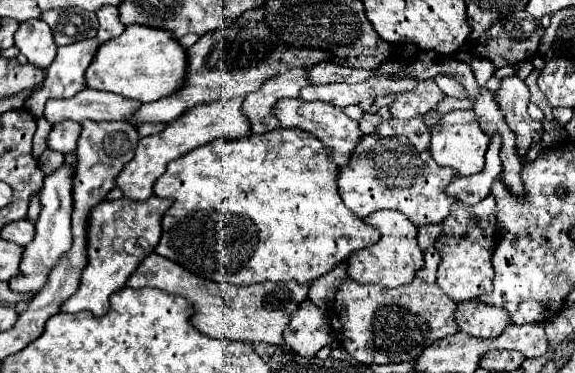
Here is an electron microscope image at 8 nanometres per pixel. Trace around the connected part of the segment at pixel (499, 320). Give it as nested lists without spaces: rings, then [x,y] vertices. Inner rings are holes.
[[[480,299],[460,303],[456,309],[456,321],[460,331],[484,339],[496,339],[512,325],[512,317],[504,309],[486,305]]]

